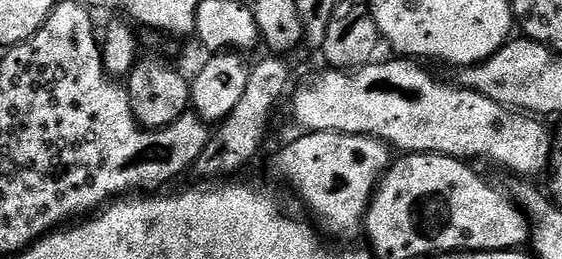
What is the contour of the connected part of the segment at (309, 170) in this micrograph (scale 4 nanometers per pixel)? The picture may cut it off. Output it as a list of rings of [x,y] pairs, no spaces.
[[[308,131],[300,136],[285,144],[275,159],[280,177],[291,183],[300,201],[311,210],[314,226],[324,236],[355,239],[359,235],[360,238],[371,198],[393,162],[392,148],[380,139],[340,131]]]

